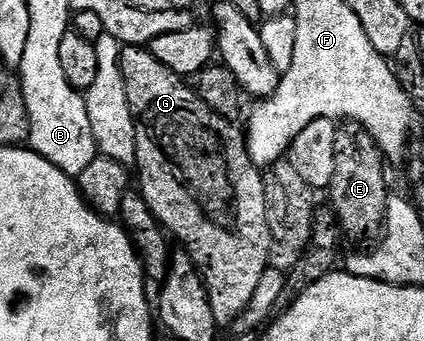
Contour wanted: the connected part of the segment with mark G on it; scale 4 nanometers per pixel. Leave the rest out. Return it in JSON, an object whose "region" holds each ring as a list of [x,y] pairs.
{"region":[[[125,45],[120,48],[119,64],[121,65],[122,77],[125,80],[125,93],[129,97],[131,112],[135,118],[135,136],[137,145],[135,146],[134,166],[139,167],[137,171],[137,190],[143,194],[145,201],[153,209],[157,221],[163,227],[163,230],[175,235],[180,239],[182,246],[189,253],[189,257],[194,261],[195,266],[199,268],[201,277],[207,286],[209,293],[209,305],[213,305],[213,317],[220,325],[233,325],[247,311],[249,301],[253,301],[253,293],[257,293],[257,285],[261,285],[261,277],[269,269],[271,262],[271,230],[269,229],[269,217],[267,216],[267,202],[265,201],[265,185],[263,184],[263,171],[253,161],[253,157],[247,148],[246,134],[236,124],[228,119],[222,119],[205,101],[201,101],[198,90],[191,87],[186,78],[173,73],[165,68],[148,48]]]}

